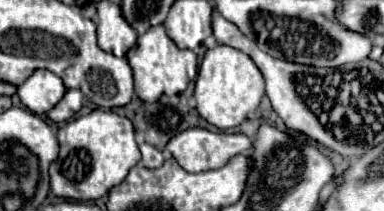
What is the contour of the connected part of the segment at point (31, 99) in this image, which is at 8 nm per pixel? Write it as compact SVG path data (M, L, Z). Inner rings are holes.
M38 69L26 83L18 87L20 101L36 115L46 115L66 93L62 79L50 71Z

